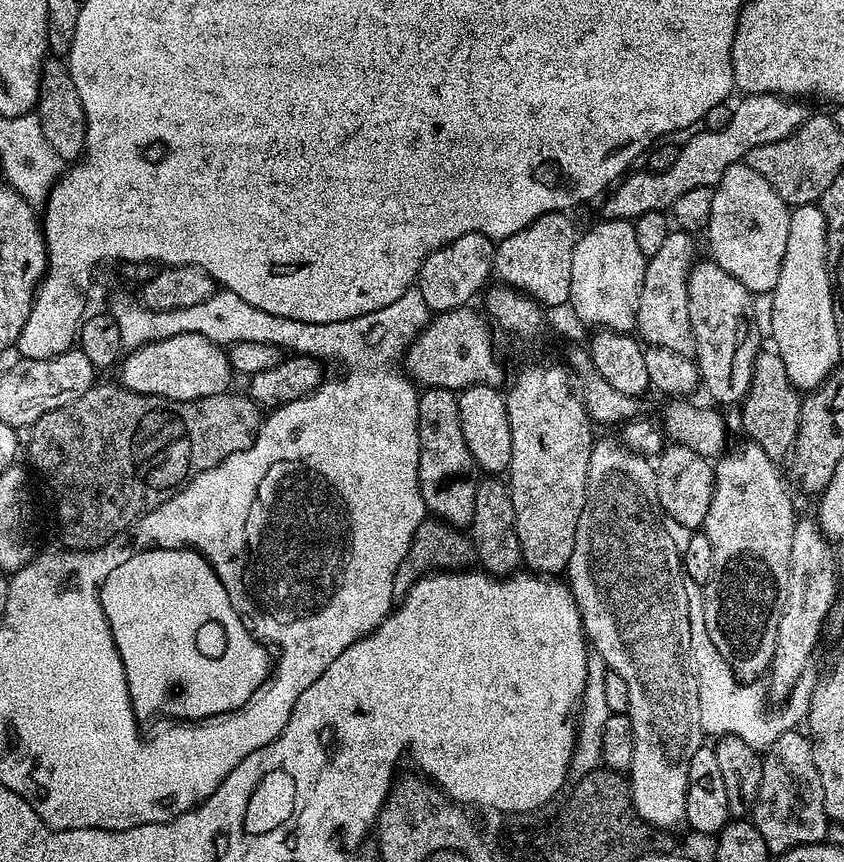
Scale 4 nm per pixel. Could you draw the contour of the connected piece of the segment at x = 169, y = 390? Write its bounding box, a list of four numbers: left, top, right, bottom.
[118,332,226,400]

